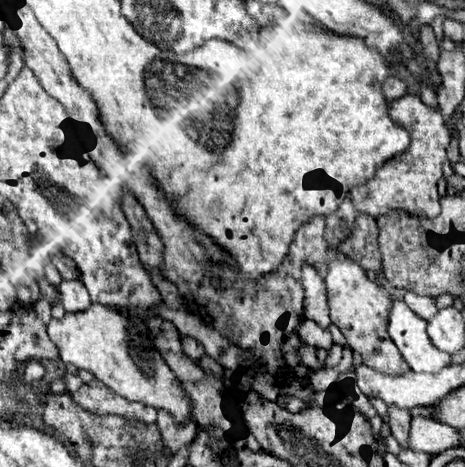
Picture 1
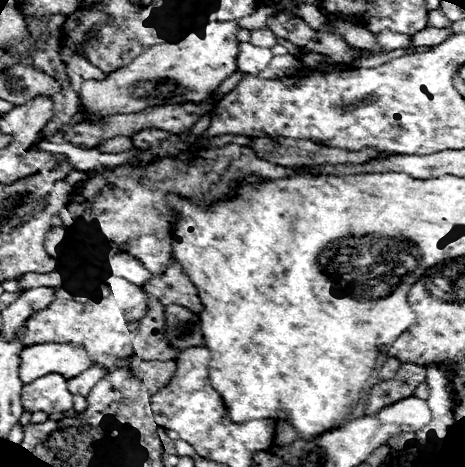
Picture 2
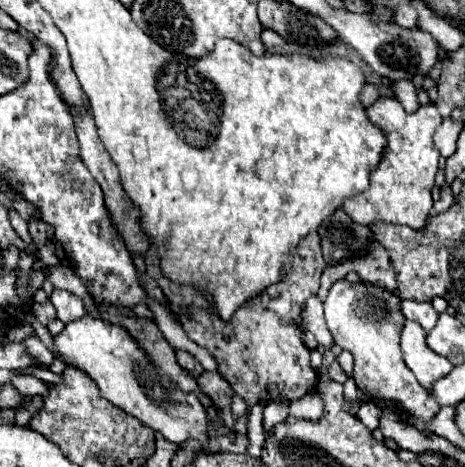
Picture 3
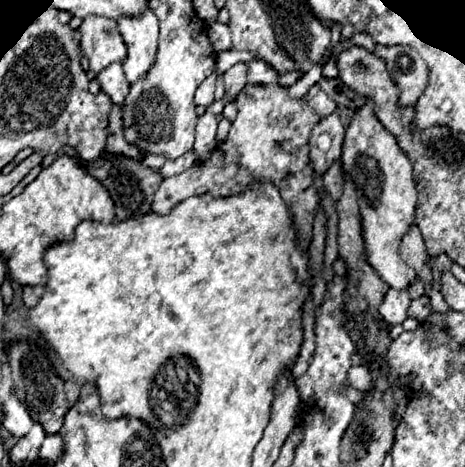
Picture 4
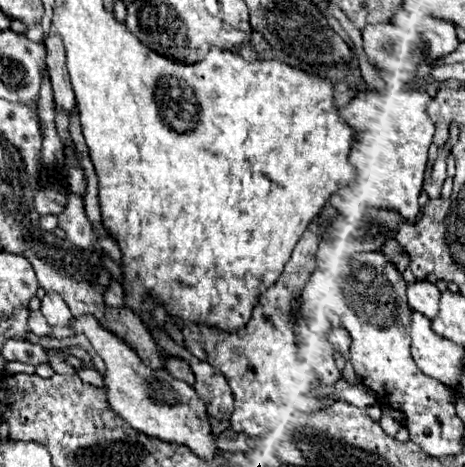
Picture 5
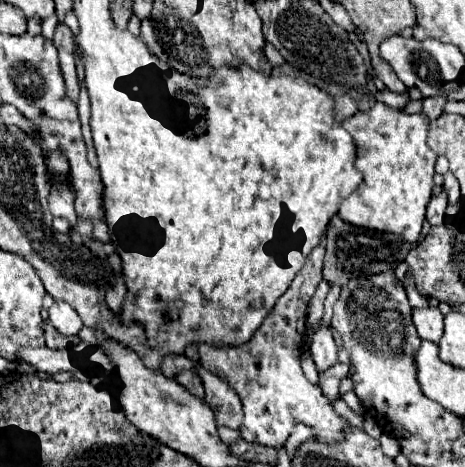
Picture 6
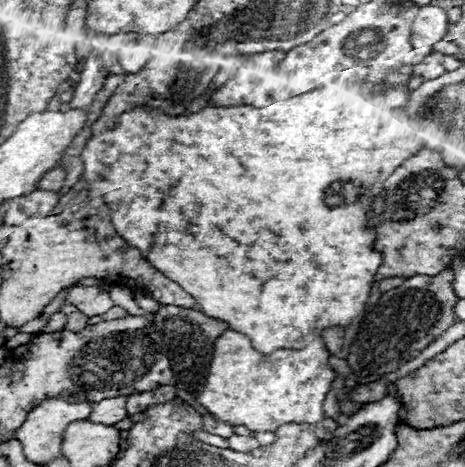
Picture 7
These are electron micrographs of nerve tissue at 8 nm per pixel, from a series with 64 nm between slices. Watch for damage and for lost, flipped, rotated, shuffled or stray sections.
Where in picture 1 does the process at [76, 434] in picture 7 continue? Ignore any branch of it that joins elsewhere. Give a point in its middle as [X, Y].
[448, 330]

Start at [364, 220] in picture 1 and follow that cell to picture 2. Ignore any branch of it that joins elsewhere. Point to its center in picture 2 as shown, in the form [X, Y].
[145, 344]

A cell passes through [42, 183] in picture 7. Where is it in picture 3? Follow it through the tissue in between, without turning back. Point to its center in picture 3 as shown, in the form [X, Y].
[192, 366]

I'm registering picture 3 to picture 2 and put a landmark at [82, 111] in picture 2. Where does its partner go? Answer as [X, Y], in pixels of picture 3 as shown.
[197, 426]

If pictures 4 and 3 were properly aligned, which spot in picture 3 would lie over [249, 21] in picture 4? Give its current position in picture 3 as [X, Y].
[353, 446]

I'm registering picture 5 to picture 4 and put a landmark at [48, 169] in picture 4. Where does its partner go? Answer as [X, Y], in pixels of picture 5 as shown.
[419, 185]

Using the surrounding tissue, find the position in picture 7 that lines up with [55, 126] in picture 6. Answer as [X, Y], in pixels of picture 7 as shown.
[317, 64]

